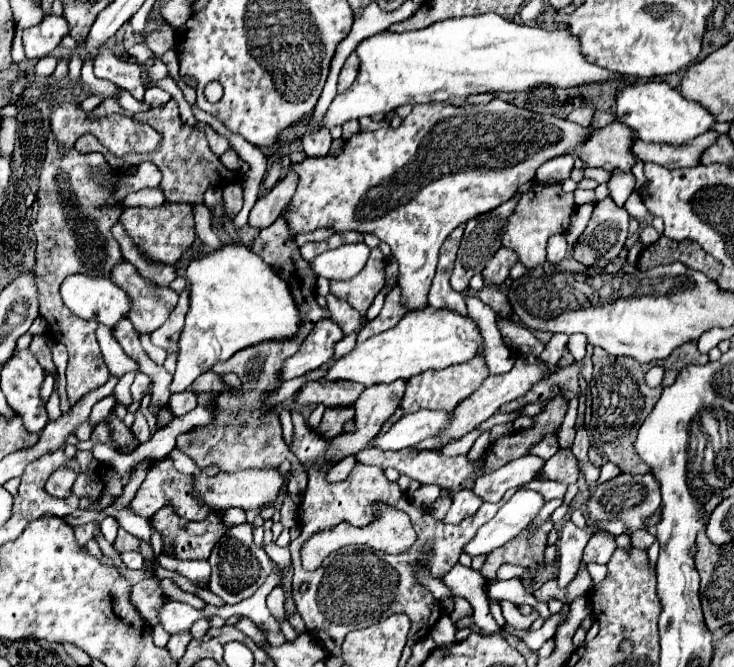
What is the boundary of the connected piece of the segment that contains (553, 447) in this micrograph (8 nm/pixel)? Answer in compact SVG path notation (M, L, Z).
M546 436L542 442L538 442L538 444L530 450L530 454L536 454L536 456L542 454L542 456L548 460L548 458L554 456L558 450L560 450L560 446L558 446L556 436Z

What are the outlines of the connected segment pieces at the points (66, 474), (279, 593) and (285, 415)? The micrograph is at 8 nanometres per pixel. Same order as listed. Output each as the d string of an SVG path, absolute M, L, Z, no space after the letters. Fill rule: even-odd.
M58 468L56 472L52 472L52 476L46 482L46 492L58 498L68 498L70 496L70 488L76 480L78 472L74 468Z
M282 586L274 588L268 594L268 610L276 616L276 620L286 620L286 612L284 612L284 590L282 590Z
M282 409L279 411L279 418L282 427L282 434L285 442L293 440L293 424L291 420L290 410Z

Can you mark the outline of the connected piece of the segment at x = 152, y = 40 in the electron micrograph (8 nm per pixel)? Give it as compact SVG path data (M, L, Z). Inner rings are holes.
M162 22L156 30L146 34L146 46L152 50L154 58L162 58L170 48L174 48L176 44L176 30L172 26L168 26L166 22Z

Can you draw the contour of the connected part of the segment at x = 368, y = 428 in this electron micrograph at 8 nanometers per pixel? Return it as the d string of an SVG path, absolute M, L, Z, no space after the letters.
M394 380L392 384L374 384L372 388L364 388L364 392L360 394L360 400L356 400L356 404L354 404L356 406L356 416L354 416L356 430L350 432L348 436L344 436L344 432L342 432L338 438L334 438L330 450L326 452L326 458L342 460L348 454L360 452L366 446L366 442L378 434L380 426L394 414L394 410L398 408L398 404L404 396L404 388L406 388L406 380Z

